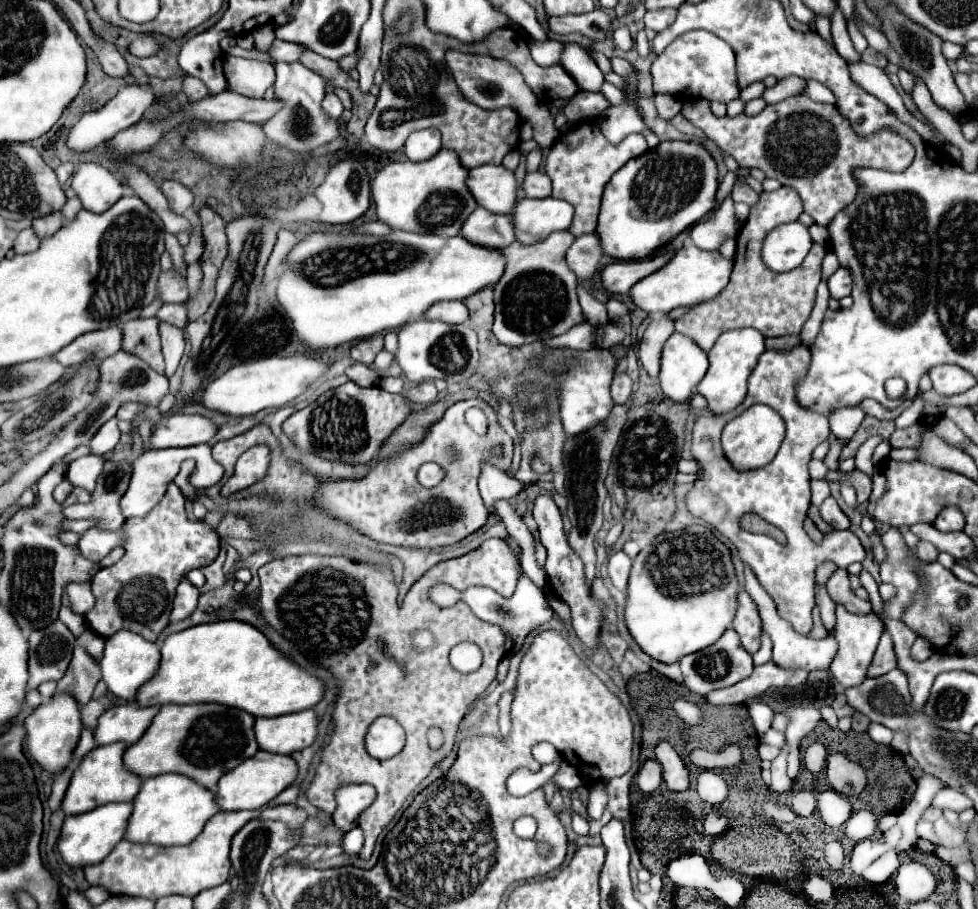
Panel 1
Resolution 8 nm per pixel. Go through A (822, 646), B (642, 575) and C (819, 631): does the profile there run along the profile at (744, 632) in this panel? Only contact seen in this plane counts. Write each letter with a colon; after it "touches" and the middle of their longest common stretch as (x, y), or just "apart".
A: touches (756, 606)
B: touches (737, 606)
C: apart

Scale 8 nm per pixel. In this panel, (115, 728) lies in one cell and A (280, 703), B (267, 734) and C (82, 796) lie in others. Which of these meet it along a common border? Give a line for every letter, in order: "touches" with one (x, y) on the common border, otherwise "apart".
A: touches (144, 707)
B: apart
C: touches (112, 743)

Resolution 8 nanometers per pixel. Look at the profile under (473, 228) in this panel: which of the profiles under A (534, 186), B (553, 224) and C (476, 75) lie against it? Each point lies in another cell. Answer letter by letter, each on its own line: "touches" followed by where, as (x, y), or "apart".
A: apart
B: touches (512, 227)
C: apart

